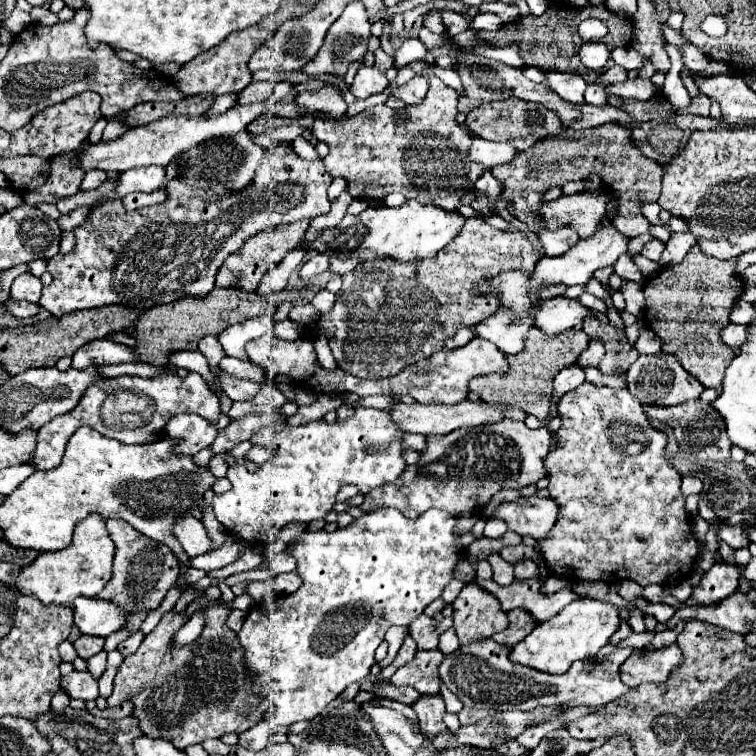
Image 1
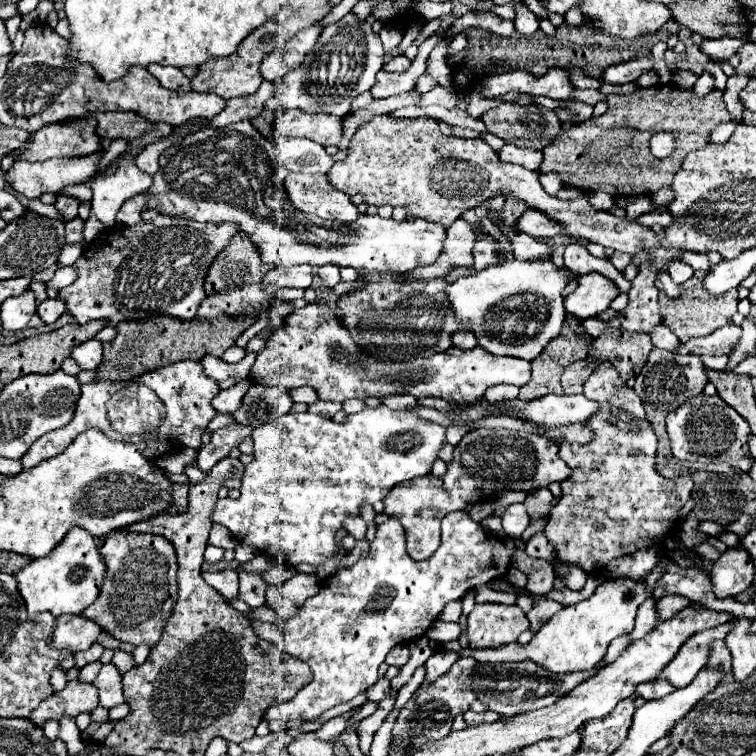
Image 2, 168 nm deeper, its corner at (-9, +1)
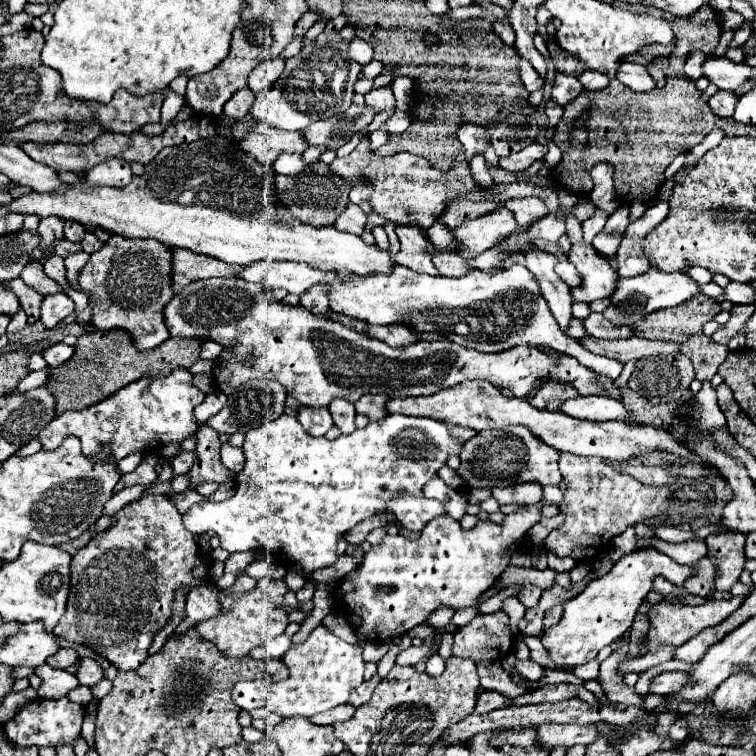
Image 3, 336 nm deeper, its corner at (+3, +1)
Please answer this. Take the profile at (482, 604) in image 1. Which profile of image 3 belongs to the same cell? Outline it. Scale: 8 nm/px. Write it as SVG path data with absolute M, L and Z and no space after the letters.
M496 611L492 615L476 615L466 627L454 633L454 657L486 661L502 659L512 651L514 635L508 615Z

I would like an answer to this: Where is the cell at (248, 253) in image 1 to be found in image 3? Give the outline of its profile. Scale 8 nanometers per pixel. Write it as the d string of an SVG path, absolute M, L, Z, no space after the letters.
M172 249L172 291L180 289L198 279L210 277L236 277L236 267L216 261L214 257L204 257L188 253L188 249Z

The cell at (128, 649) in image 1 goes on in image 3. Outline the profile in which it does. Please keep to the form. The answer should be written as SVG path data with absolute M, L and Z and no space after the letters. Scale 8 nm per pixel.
M90 657L80 659L78 671L76 671L76 679L80 681L80 685L92 687L92 685L96 685L102 677L104 677L104 671L102 671L102 667L100 667L94 659L90 659Z

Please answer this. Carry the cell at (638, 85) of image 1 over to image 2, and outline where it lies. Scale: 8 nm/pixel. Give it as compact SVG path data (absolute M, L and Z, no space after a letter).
M578 89L578 91L574 91L574 97L578 101L590 103L590 105L596 105L598 101L604 101L606 99L606 95L600 89Z

